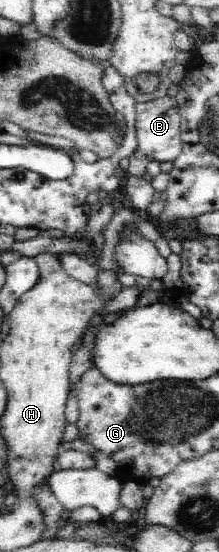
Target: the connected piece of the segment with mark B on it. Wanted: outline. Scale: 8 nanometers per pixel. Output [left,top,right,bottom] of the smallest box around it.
[135,95,182,162]

